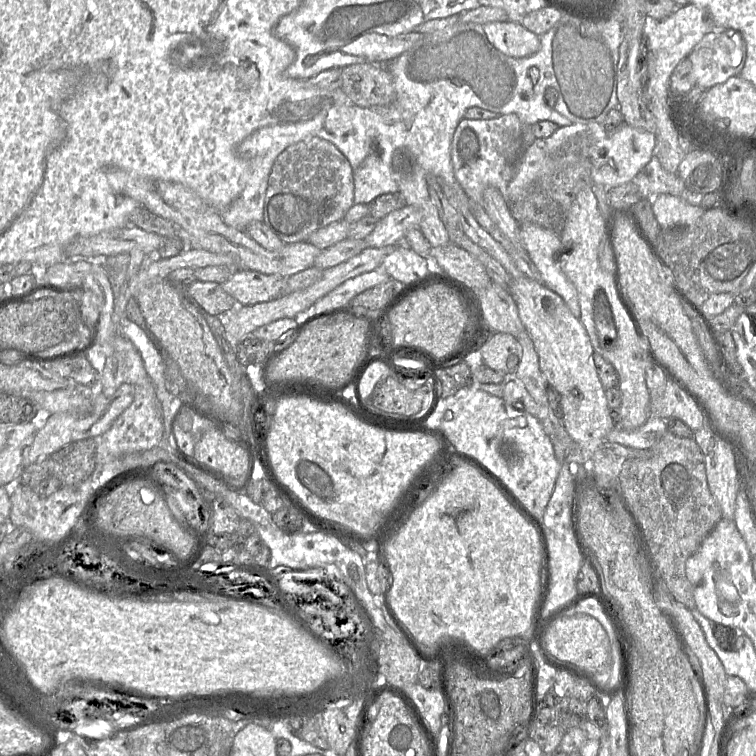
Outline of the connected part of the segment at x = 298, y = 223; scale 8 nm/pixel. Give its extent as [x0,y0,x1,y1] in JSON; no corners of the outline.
[263,137,353,243]

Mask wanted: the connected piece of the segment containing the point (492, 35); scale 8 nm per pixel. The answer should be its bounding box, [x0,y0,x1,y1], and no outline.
[482,21,540,58]

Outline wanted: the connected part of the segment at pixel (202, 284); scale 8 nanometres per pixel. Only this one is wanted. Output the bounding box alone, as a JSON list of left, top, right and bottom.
[187,280,235,315]

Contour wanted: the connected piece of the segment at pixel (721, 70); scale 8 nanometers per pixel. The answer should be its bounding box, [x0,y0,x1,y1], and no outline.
[688,28,747,89]

